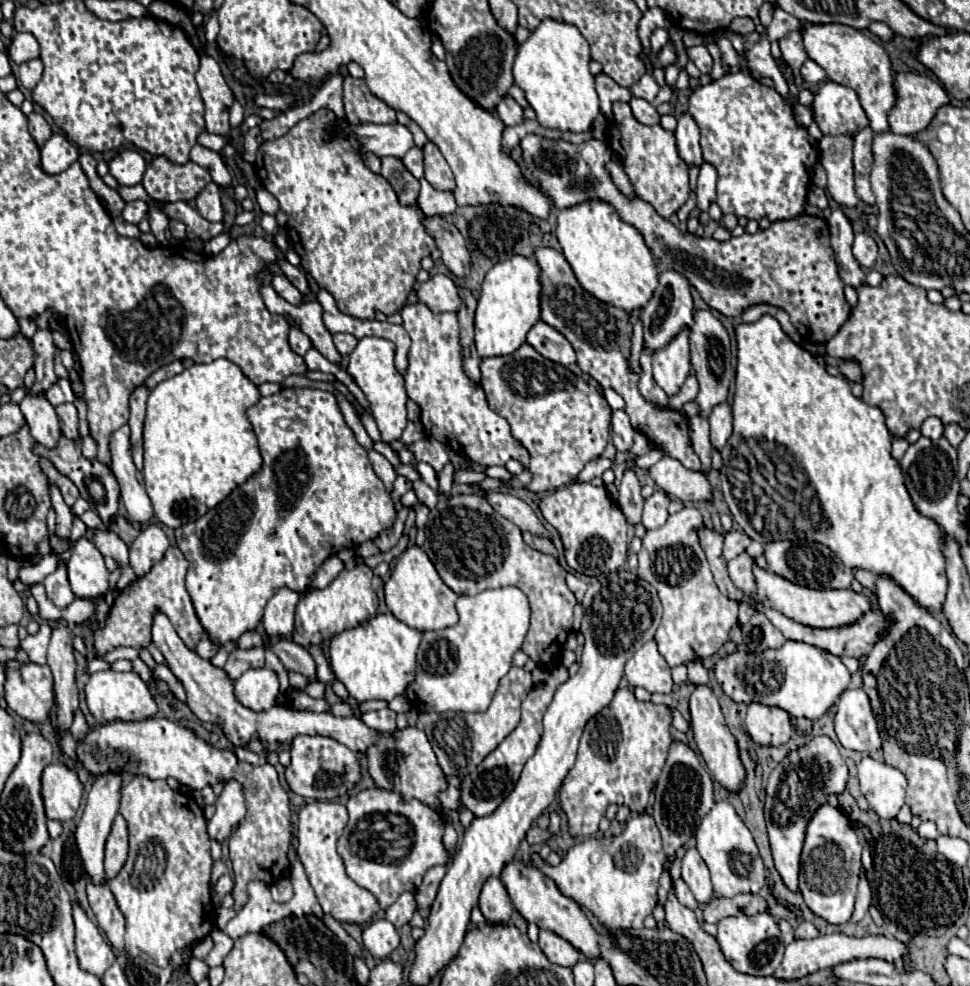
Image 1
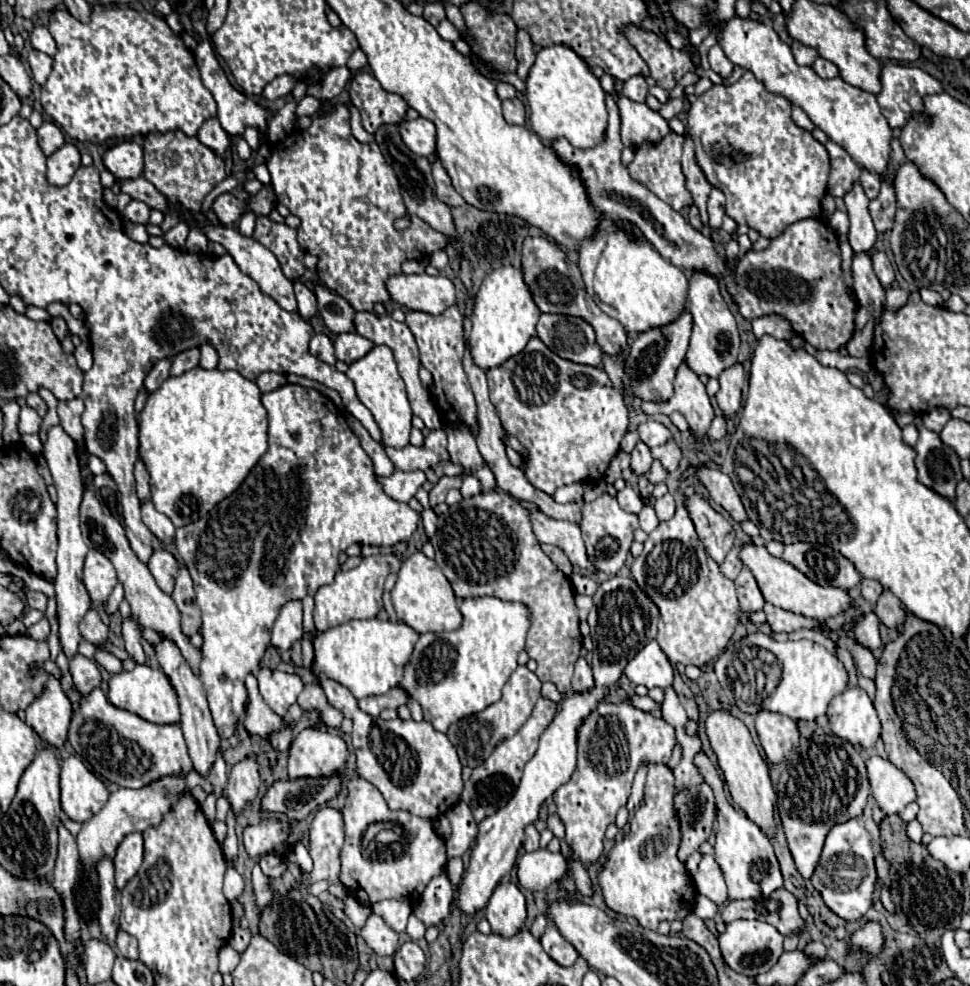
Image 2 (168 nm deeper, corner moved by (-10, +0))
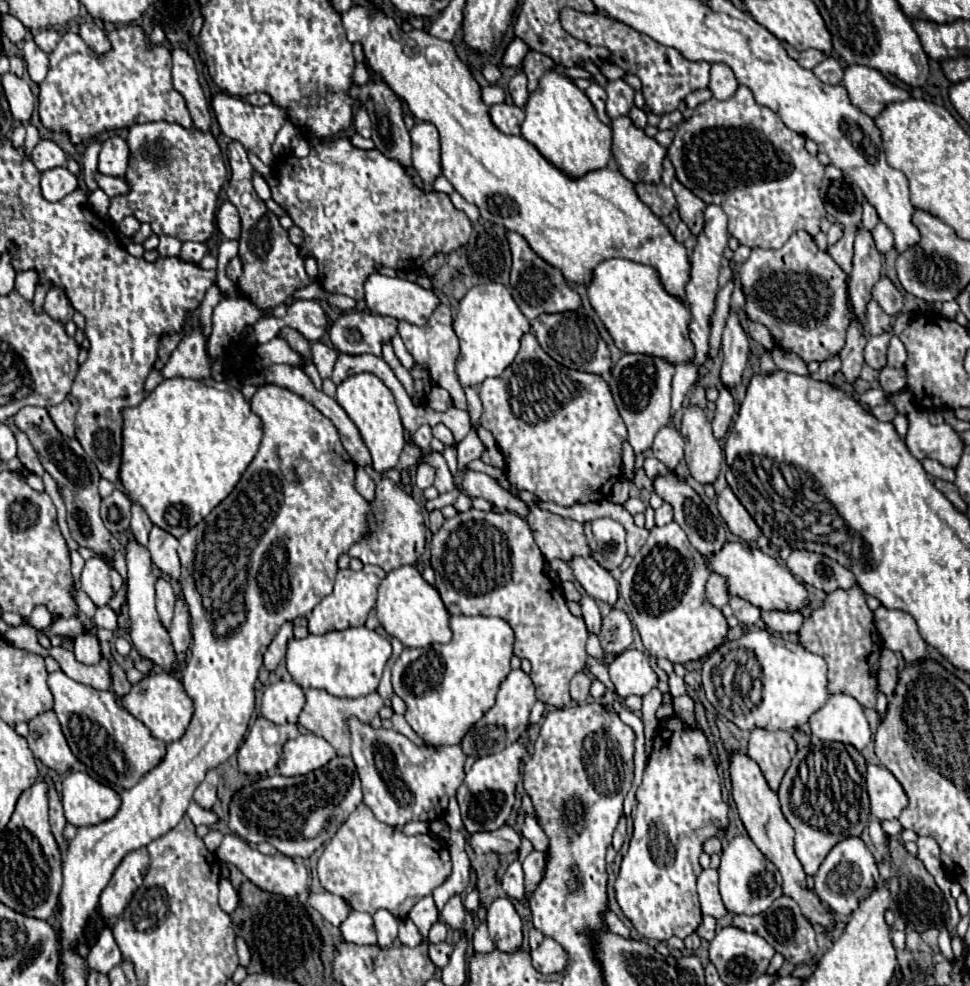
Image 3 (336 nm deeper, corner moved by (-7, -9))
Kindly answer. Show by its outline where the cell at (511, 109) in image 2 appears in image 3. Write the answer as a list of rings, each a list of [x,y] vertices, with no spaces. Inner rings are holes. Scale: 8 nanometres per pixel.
[[[496,104],[490,108],[492,124],[504,134],[520,134],[520,126],[524,120],[524,110],[514,104]]]

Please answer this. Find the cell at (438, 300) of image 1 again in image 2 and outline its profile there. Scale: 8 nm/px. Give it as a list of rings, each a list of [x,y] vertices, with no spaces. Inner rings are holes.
[[[399,273],[389,277],[385,281],[385,287],[391,295],[391,301],[411,311],[439,315],[449,305],[455,303],[455,287],[443,275],[431,277],[427,273],[421,275]]]

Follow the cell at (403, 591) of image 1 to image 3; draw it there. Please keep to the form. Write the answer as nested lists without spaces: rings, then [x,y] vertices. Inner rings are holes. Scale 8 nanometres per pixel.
[[[402,566],[388,572],[378,588],[378,618],[390,636],[396,636],[408,648],[424,648],[434,642],[450,642],[450,614],[434,586],[430,586],[416,566]]]

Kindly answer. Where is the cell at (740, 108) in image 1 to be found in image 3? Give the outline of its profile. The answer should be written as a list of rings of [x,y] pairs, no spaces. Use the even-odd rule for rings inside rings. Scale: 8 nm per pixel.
[[[738,86],[738,90],[734,92],[734,96],[728,98],[728,100],[710,98],[708,102],[698,104],[696,110],[694,110],[694,114],[692,114],[692,118],[684,120],[684,122],[678,126],[676,136],[674,136],[674,142],[672,142],[670,148],[668,148],[668,156],[670,156],[670,160],[672,160],[674,168],[676,168],[676,178],[678,178],[688,190],[692,190],[692,192],[694,192],[698,198],[702,198],[706,204],[718,204],[718,206],[722,206],[722,210],[724,210],[726,216],[728,216],[728,232],[730,232],[730,236],[734,236],[740,244],[744,244],[744,246],[748,246],[748,248],[766,248],[766,250],[768,250],[768,248],[782,248],[782,246],[786,244],[786,240],[788,240],[796,230],[806,230],[810,236],[816,236],[816,234],[820,232],[820,218],[826,214],[824,202],[822,202],[822,198],[820,198],[820,182],[822,182],[822,176],[824,176],[824,166],[820,164],[820,160],[818,160],[816,156],[810,156],[810,154],[806,152],[806,148],[804,148],[804,138],[802,138],[798,132],[790,130],[790,128],[780,120],[780,116],[778,116],[776,112],[772,112],[772,110],[766,108],[766,106],[760,106],[760,104],[754,100],[750,88]]]

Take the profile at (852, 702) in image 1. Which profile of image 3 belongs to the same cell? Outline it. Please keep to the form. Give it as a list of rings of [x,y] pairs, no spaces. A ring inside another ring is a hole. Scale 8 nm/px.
[[[832,694],[828,702],[810,716],[808,724],[812,734],[820,740],[852,744],[856,750],[870,744],[870,726],[864,708],[846,694]]]

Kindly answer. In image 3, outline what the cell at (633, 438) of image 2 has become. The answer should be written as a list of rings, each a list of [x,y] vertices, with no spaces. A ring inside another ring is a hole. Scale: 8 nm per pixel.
[[[688,406],[682,416],[680,434],[686,440],[686,462],[700,484],[712,484],[720,472],[722,448],[700,406]]]

